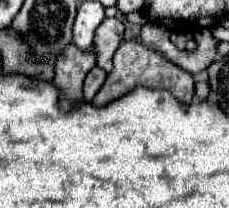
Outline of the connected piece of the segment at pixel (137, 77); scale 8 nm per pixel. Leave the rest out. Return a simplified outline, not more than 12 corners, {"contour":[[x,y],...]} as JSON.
{"contour":[[137,38],[121,42],[113,72],[93,104],[139,84],[171,90],[187,104],[195,96],[189,72]]}

